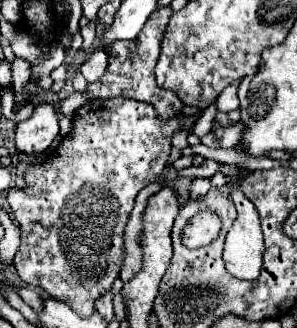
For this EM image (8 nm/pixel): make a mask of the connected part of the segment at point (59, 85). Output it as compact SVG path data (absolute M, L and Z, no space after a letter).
M67 63L59 65L57 69L53 69L51 77L55 79L55 85L53 85L53 91L55 91L55 93L59 93L59 91L61 91L63 87L65 87L67 79L69 79L69 65L67 65Z

